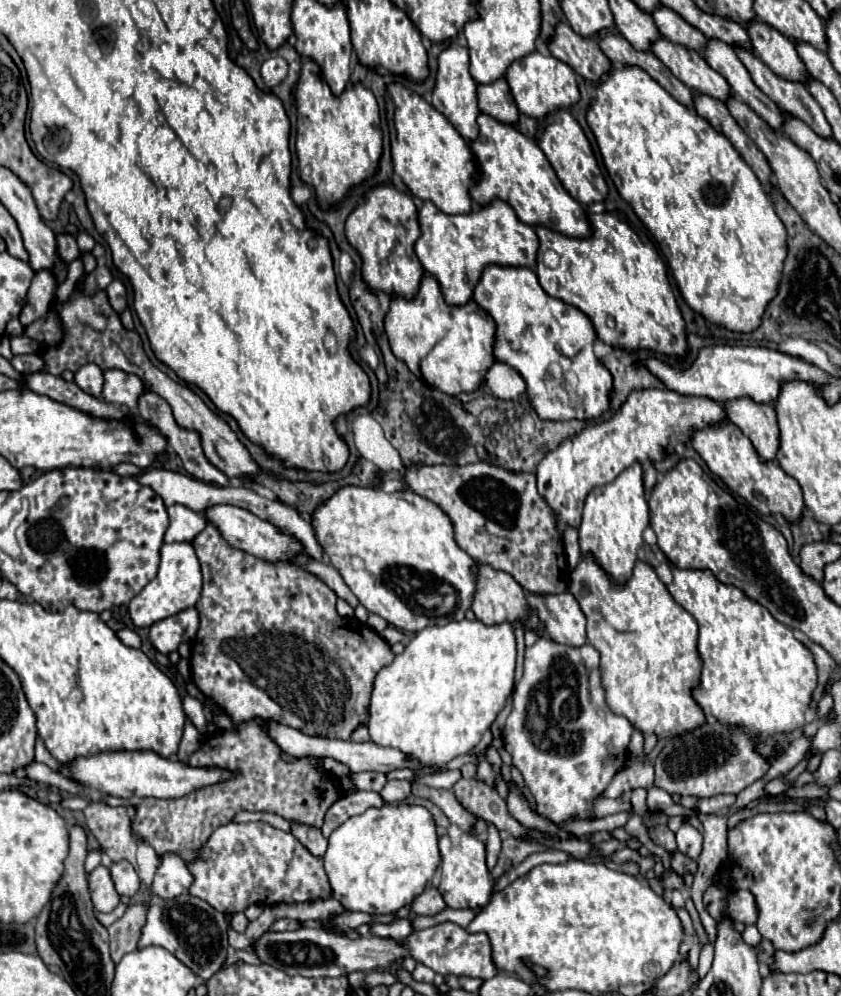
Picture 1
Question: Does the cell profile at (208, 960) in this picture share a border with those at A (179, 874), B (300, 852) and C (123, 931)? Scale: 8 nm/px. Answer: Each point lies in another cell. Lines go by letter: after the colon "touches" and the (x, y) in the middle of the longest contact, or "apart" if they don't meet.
A: touches (169, 898)
B: touches (206, 902)
C: touches (142, 925)

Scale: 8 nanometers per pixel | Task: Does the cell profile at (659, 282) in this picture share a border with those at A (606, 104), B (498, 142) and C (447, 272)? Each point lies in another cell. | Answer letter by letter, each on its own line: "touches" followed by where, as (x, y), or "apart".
A: touches (660, 253)
B: touches (567, 234)
C: touches (538, 246)

